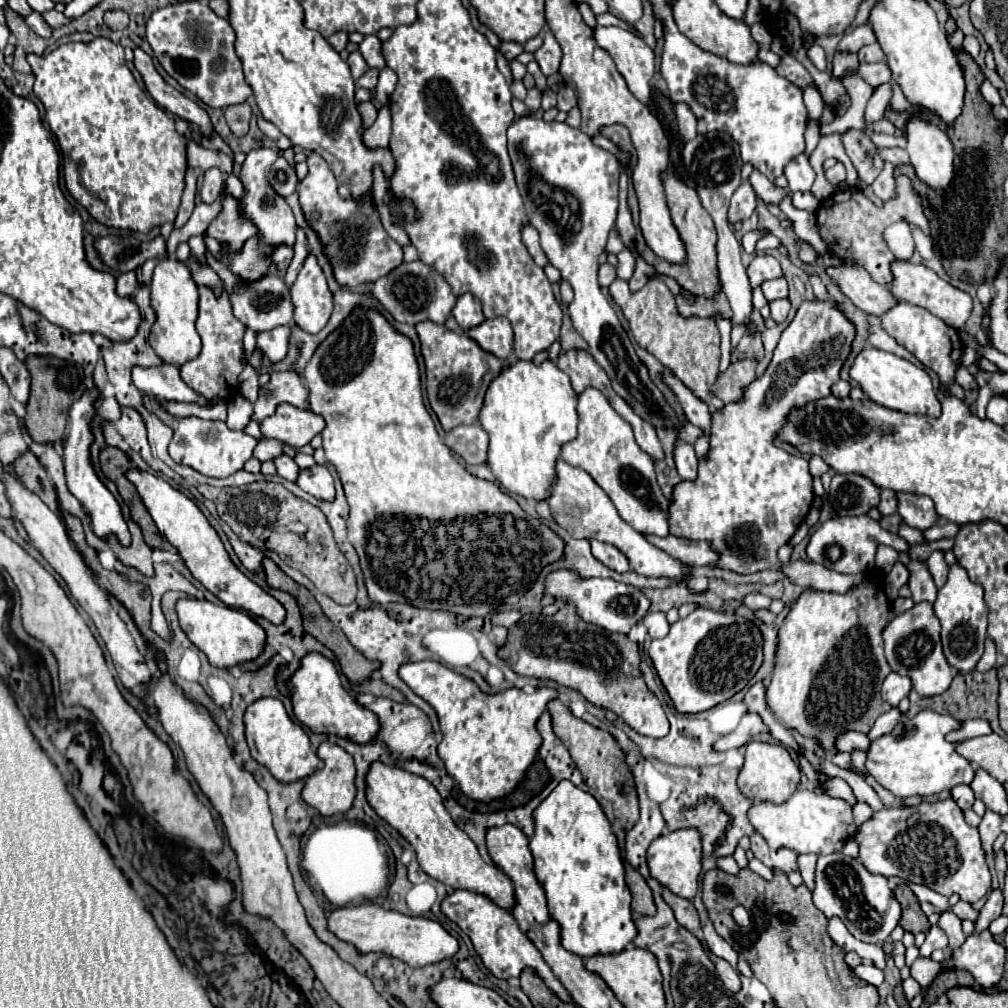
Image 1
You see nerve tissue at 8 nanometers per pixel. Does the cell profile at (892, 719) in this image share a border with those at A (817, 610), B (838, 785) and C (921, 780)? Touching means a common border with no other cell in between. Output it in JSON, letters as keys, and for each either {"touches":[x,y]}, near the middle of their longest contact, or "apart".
{"A":{"touches":[876,719]},"B":"apart","C":{"touches":[889,732]}}

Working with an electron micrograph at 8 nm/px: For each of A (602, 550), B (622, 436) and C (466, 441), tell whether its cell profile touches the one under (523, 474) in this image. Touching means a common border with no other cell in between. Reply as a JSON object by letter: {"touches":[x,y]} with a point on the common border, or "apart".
{"A":"apart","B":{"touches":[577,426]},"C":{"touches":[488,438]}}

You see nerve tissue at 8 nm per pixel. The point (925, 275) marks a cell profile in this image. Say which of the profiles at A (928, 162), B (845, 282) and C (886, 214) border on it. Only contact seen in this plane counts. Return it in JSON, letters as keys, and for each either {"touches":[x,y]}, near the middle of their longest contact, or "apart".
{"A":"apart","B":{"touches":[892,294]},"C":{"touches":[891,272]}}

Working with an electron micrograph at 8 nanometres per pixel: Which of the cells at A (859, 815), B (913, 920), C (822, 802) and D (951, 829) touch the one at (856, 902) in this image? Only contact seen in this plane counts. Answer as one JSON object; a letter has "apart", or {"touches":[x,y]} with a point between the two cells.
{"A":"apart","B":{"touches":[900,906]},"C":{"touches":[828,853]},"D":{"touches":[869,870]}}

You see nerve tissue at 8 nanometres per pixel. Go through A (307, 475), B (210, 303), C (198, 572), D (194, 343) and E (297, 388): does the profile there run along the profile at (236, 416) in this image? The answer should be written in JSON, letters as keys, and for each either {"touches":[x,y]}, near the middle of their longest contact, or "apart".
{"A":"apart","B":{"touches":[227,406]},"C":"apart","D":"apart","E":{"touches":[252,411]}}

